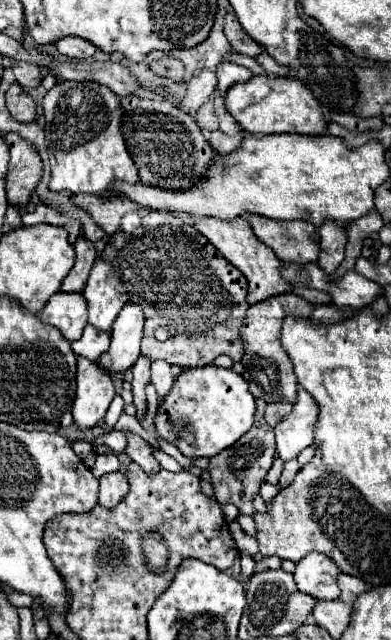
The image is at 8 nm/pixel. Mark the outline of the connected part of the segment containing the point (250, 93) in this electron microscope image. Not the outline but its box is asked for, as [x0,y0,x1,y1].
[224,75,328,135]

